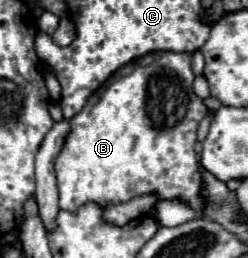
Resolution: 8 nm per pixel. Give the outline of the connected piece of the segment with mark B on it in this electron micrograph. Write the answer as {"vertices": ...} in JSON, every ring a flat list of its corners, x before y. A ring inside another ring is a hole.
{"vertices":[[157,53,149,65,135,67,135,69,131,69,129,75,123,75,123,77,113,79,111,83,103,85,87,101,83,111,77,113,71,119,71,131,69,131,69,135,65,139,65,145,63,145,61,153,59,153,59,157,55,159,55,173,57,173,57,187,59,187,59,207,65,209,65,211,75,213,85,203,97,203,99,207,111,207,111,205,127,203,127,201,131,201,133,197,139,197,139,195,155,193,159,199,179,199,179,201,187,203,191,209,203,211,203,207,205,207,205,199,201,195,203,177,201,177,201,171,199,171,199,155,195,153,195,141,197,141,199,121,207,115,207,107,205,107,203,99,199,99,193,93,193,81,195,81,195,75,191,71,191,53]]}

